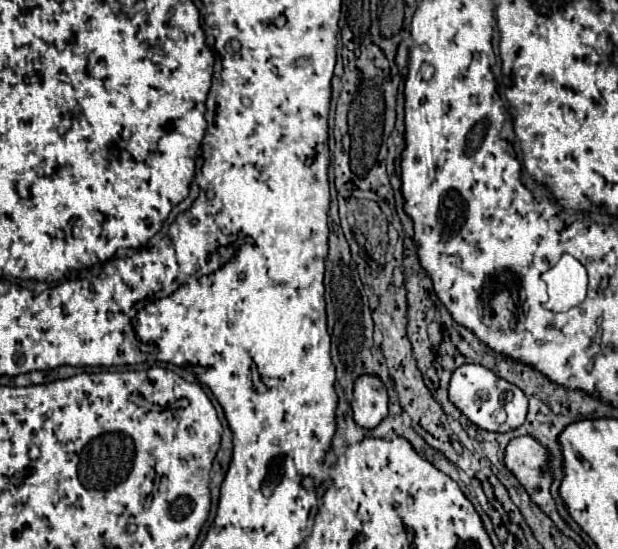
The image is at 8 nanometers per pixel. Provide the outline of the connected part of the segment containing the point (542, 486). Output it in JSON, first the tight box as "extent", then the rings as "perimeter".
{"extent":[504,435,568,531],"perimeter":[[[530,435],[512,439],[504,449],[504,465],[520,485],[526,489],[530,499],[554,521],[554,525],[562,531],[568,531],[568,525],[560,519],[554,507],[554,499],[550,495],[550,471],[548,471],[548,451]]]}

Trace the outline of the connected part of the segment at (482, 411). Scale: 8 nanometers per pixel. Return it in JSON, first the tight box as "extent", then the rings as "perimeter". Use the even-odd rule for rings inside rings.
{"extent":[448,363,528,433],"perimeter":[[[466,363],[452,373],[448,399],[480,429],[490,433],[506,433],[520,427],[526,421],[528,399],[526,395],[512,383],[496,377],[490,369],[474,363]],[[498,411],[506,411],[506,417],[498,419]]]}

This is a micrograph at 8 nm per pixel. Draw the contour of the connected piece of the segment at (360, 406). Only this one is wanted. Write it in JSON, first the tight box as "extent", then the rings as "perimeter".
{"extent":[354,375,388,429],"perimeter":[[[364,375],[354,385],[354,419],[364,429],[374,429],[388,413],[388,395],[380,379]]]}

